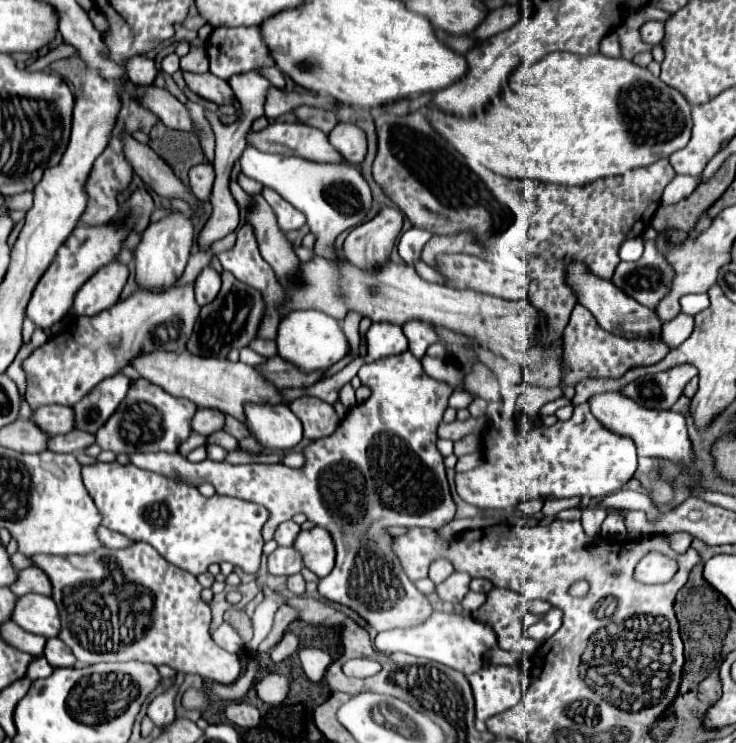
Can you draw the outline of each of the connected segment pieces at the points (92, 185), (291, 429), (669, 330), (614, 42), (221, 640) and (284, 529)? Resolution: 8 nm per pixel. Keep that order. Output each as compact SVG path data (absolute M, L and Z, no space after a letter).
M113 137L107 145L107 149L101 153L101 157L97 157L89 179L85 181L85 193L87 193L87 207L79 219L79 223L83 225L105 225L109 221L113 221L119 213L119 203L117 203L117 193L123 191L129 181L131 181L131 165L127 163L125 155L123 155L123 143L119 137Z
M247 405L247 429L267 447L291 449L303 439L303 427L289 407Z
M679 313L677 319L669 321L669 325L665 325L665 343L673 349L673 347L679 347L693 331L693 317L691 315L685 315L685 313Z
M611 33L601 41L601 53L607 57L621 57L621 45L617 33Z
M223 623L219 629L215 629L213 633L211 633L211 637L213 637L213 641L219 645L219 647L223 647L225 651L231 651L231 653L237 653L241 647L243 647L243 641L241 641L241 637L231 629L231 625L227 625L227 623Z
M285 521L285 523L281 523L281 525L277 527L277 531L275 531L275 541L277 541L279 545L283 545L283 547L291 547L299 531L301 531L301 527L299 527L297 523Z

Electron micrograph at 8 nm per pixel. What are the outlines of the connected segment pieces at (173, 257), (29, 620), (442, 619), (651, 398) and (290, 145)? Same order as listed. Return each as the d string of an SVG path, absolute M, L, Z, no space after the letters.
M175 213L171 217L161 219L159 223L151 223L143 233L141 243L135 249L135 283L137 283L137 287L141 287L143 291L173 287L179 281L179 277L183 275L191 245L193 245L193 225L187 215Z
M27 593L17 597L11 619L29 633L37 633L43 637L57 637L59 627L59 611L51 597Z
M433 611L431 617L427 617L423 623L415 627L407 627L407 629L401 627L401 629L377 633L373 645L377 651L403 651L415 657L425 657L425 659L449 665L451 669L457 669L469 675L485 665L485 651L497 645L497 635L489 625L479 623L471 617L445 613L445 611Z
M677 365L663 373L639 377L637 381L625 385L621 393L633 397L633 401L649 409L671 409L671 405L681 397L685 385L695 375L697 375L695 365Z
M271 123L263 131L249 131L247 145L285 157L301 157L317 163L343 163L341 153L331 147L323 131L299 123Z

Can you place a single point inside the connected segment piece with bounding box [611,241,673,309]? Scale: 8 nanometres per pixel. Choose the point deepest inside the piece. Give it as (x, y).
(648, 280)

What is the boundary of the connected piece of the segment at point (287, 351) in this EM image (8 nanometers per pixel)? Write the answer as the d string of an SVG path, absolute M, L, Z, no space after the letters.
M293 311L285 315L279 323L275 343L279 357L293 363L301 373L329 369L347 355L347 337L341 331L339 321L321 311Z

